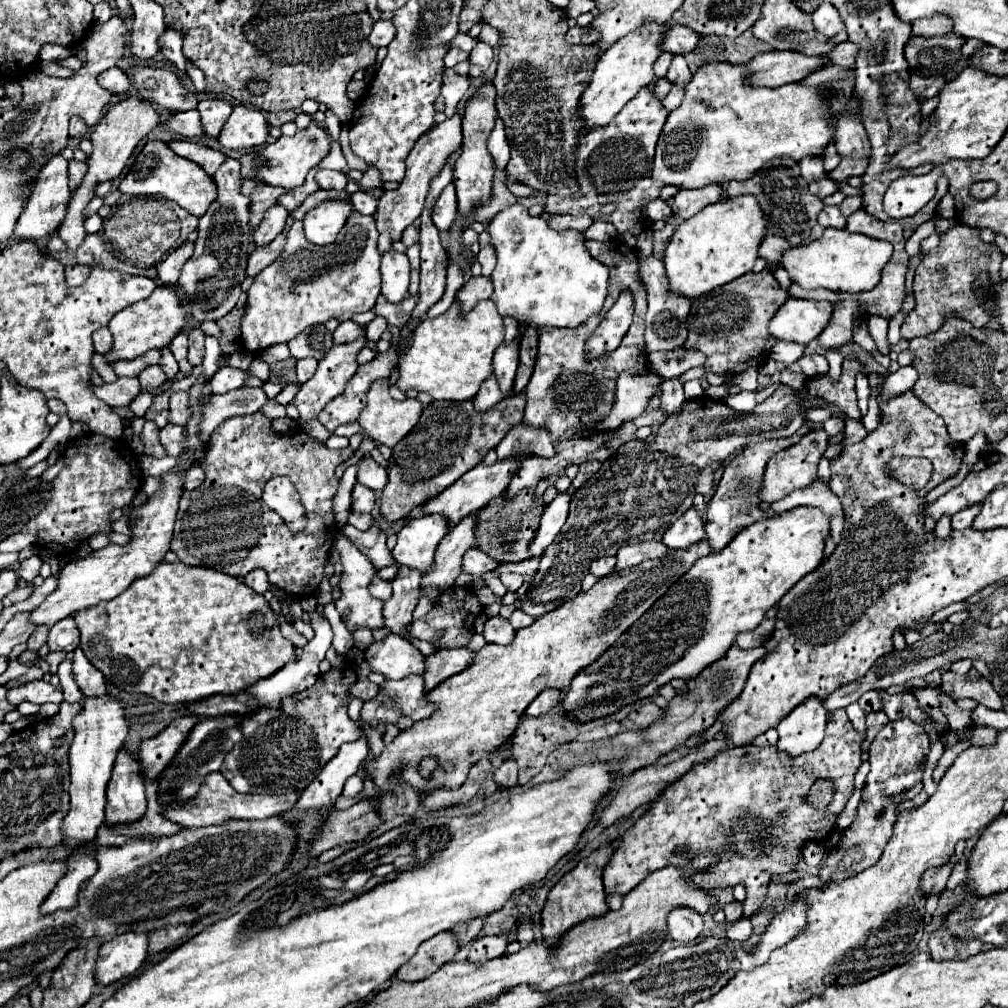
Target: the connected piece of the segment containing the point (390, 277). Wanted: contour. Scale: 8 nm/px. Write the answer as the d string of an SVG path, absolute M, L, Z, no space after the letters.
M388 250L382 254L382 294L388 302L400 302L408 294L408 280L410 280L410 264L406 254Z

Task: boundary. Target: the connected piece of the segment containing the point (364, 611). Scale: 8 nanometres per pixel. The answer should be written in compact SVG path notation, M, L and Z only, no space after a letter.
M338 536L334 546L340 552L340 562L342 562L342 568L344 568L342 570L342 582L340 582L342 596L336 600L336 610L340 612L344 624L348 626L348 630L352 630L356 626L366 626L366 628L372 628L372 630L384 626L384 620L382 620L382 606L384 606L384 602L376 600L370 594L370 590L368 590L370 580L376 574L374 564L358 548L354 548L354 544L346 536Z

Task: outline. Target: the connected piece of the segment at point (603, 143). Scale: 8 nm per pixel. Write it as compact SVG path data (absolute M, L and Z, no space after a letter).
M644 88L644 94L636 94L614 118L614 122L604 128L588 130L586 136L580 138L574 152L574 172L580 186L578 194L630 190L634 188L634 180L650 176L654 146L666 122L666 116L668 110L662 106L662 102L652 94L650 88Z

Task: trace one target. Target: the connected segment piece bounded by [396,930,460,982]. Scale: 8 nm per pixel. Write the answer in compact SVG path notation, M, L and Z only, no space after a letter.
M452 930L436 934L434 938L428 938L426 942L422 942L418 946L418 952L404 966L398 968L396 980L416 982L416 980L428 978L442 964L452 962L458 950L460 950L460 946L458 946L458 942L454 942Z

